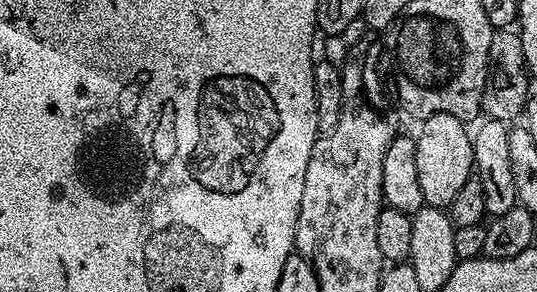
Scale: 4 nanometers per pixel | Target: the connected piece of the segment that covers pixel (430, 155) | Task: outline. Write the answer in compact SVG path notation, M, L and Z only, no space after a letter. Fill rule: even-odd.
M435 113L424 116L421 132L416 132L417 148L415 149L415 165L419 168L419 185L423 189L423 197L430 207L448 209L451 201L455 201L459 189L467 185L467 181L475 173L473 166L473 136L466 120L455 117L451 113Z

